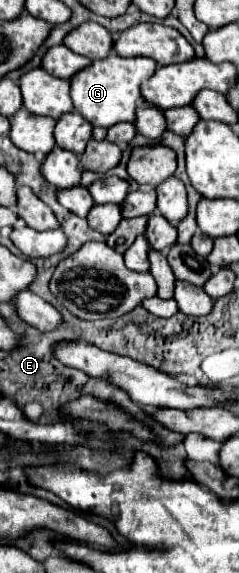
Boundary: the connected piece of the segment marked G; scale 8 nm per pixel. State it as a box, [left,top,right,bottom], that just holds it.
[71,54,157,128]

